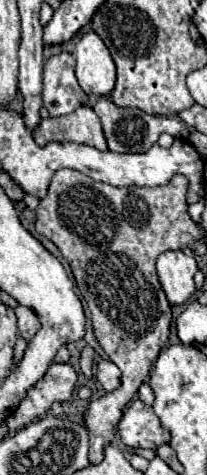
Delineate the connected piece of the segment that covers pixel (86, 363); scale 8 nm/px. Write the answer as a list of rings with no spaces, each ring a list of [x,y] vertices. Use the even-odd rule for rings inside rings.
[[[86,346],[85,350],[81,353],[80,367],[81,371],[87,378],[92,378],[92,365],[94,360],[95,351],[92,347]]]

